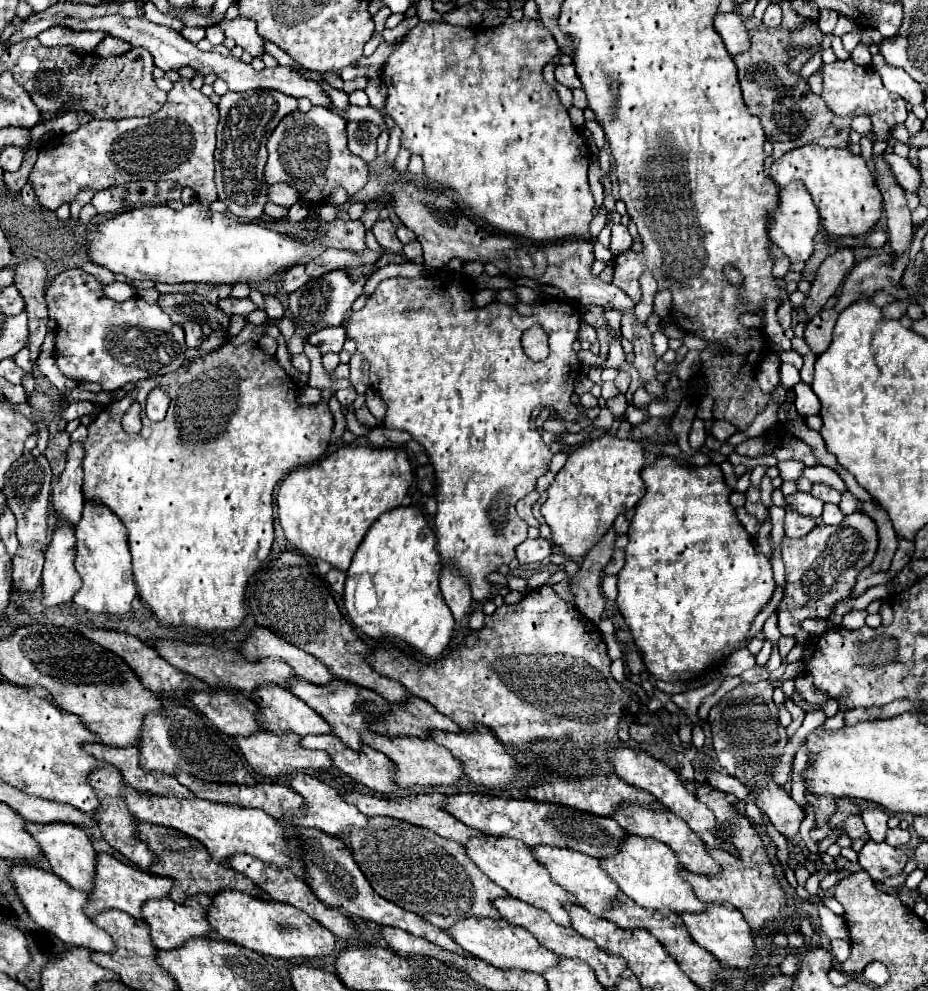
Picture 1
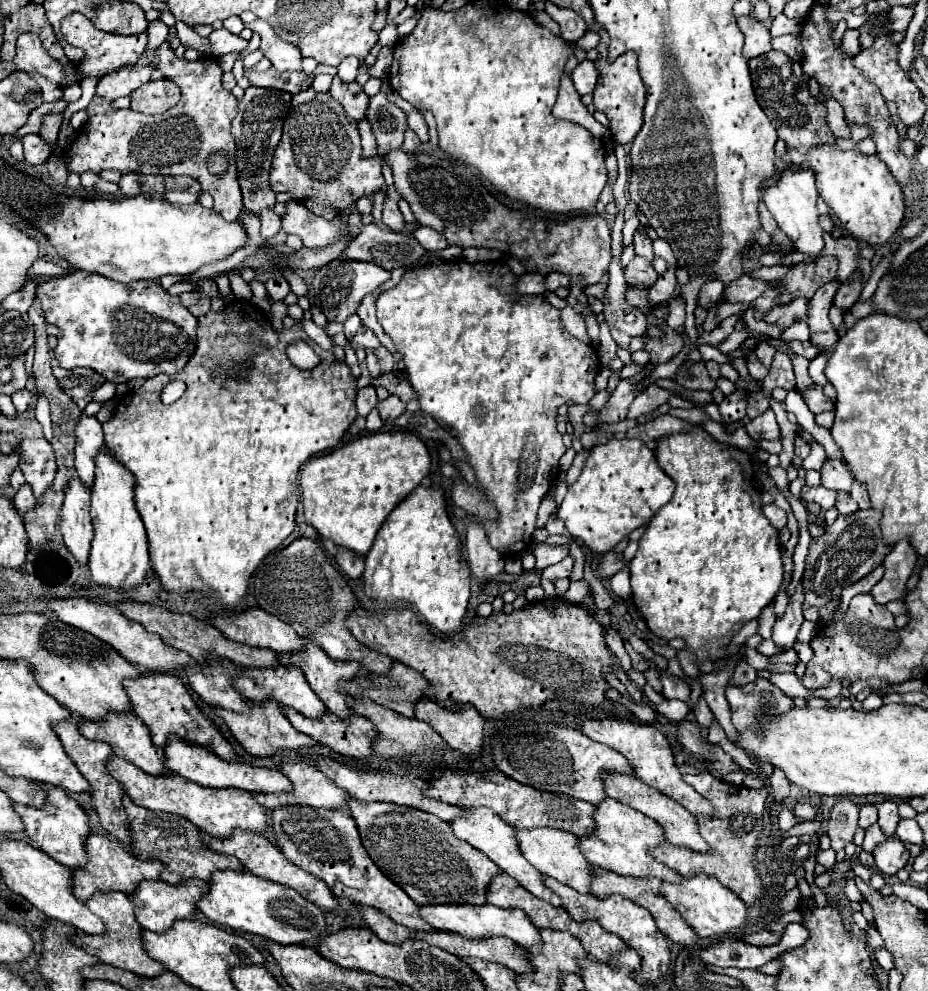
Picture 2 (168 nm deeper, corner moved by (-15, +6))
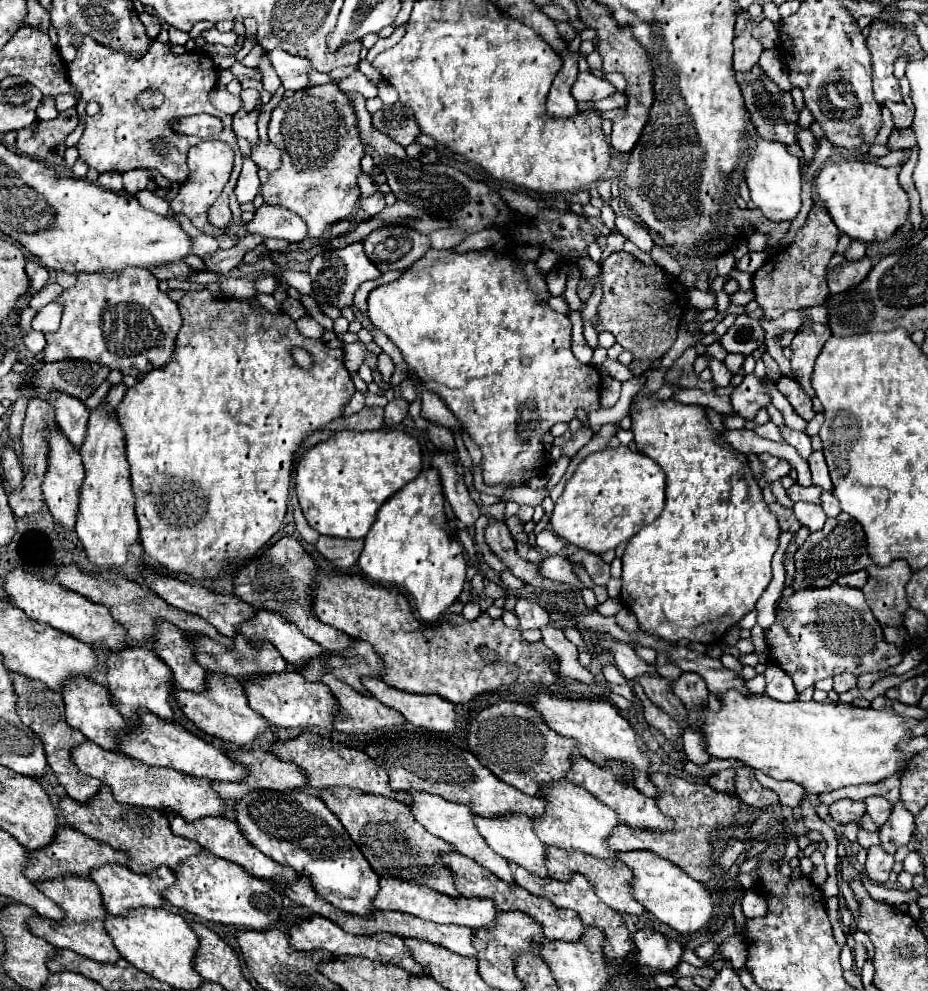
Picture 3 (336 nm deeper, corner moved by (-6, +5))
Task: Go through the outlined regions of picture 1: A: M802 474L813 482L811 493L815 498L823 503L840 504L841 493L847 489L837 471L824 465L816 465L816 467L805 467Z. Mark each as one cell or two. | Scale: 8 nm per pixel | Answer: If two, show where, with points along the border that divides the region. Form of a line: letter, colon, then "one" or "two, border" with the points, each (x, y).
A: two, border (813, 483), (824, 483), (840, 493)

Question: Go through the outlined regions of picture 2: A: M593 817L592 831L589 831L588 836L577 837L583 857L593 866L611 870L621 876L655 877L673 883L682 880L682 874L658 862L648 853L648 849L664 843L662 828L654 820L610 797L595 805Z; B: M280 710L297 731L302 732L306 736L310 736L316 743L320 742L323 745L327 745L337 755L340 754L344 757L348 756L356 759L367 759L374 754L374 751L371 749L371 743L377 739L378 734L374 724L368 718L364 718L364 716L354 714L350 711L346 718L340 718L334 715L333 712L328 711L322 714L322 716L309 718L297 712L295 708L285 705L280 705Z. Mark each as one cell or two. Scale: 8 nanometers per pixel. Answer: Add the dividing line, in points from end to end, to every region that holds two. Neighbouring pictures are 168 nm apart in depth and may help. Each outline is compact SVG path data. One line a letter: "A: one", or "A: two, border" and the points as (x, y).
A: one
B: one

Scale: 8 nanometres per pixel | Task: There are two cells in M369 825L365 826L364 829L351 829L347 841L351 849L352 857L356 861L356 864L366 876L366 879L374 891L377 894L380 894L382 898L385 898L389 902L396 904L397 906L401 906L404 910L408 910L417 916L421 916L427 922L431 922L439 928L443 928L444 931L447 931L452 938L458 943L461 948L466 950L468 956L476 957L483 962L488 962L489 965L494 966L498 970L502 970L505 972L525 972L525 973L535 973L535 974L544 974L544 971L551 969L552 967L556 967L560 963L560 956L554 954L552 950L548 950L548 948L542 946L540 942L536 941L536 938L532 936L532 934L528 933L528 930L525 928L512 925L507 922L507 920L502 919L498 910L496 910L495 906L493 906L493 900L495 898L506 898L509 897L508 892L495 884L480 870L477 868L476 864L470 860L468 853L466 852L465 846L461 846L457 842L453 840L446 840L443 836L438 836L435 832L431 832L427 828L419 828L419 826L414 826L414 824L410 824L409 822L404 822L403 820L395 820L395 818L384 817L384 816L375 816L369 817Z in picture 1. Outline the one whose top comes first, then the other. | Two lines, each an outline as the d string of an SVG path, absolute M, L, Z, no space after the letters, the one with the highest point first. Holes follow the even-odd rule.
M369 817L369 823L364 829L351 829L347 841L356 864L382 898L444 931L466 918L502 919L493 900L509 897L508 892L477 868L465 846L395 818Z
M466 918L447 929L452 938L461 948L466 950L468 956L476 957L488 962L498 970L505 972L525 972L544 974L544 971L556 967L560 963L560 956L552 950L542 946L525 928L512 925L507 920L492 920L492 918Z

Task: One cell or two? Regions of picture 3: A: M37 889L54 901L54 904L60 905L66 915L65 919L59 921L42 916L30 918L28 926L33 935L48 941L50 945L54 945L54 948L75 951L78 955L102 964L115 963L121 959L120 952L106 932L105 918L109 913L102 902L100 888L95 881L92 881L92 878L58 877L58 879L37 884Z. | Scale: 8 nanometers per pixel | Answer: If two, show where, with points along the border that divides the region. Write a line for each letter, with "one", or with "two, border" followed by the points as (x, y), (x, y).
A: one

